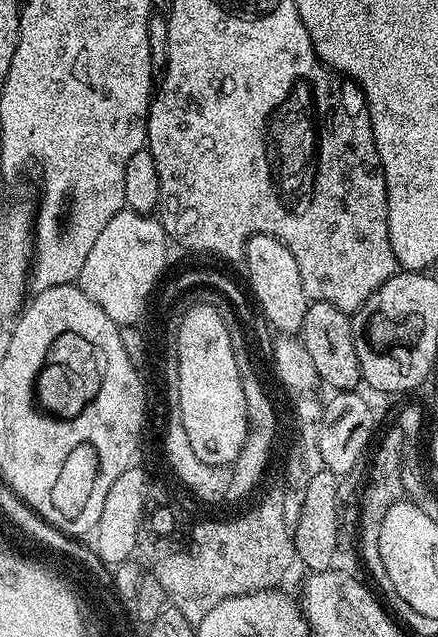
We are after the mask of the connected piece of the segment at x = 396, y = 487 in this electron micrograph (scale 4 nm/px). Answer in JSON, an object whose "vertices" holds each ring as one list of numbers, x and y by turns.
{"vertices":[[389,426,389,431,385,433,384,440,380,443,380,448,376,451,372,463,367,468,368,481,365,485,364,494,360,498,360,523,358,538,360,537,360,555,364,558,364,567,368,570,368,575,380,586,379,594,383,600,396,599,398,589,394,589,390,577,386,577,386,569,382,569,382,553,378,553,378,533,382,530,382,520,386,517,390,505,401,502,405,498,402,489,402,478,399,477,399,456,400,445,402,443,402,433,395,427]]}

